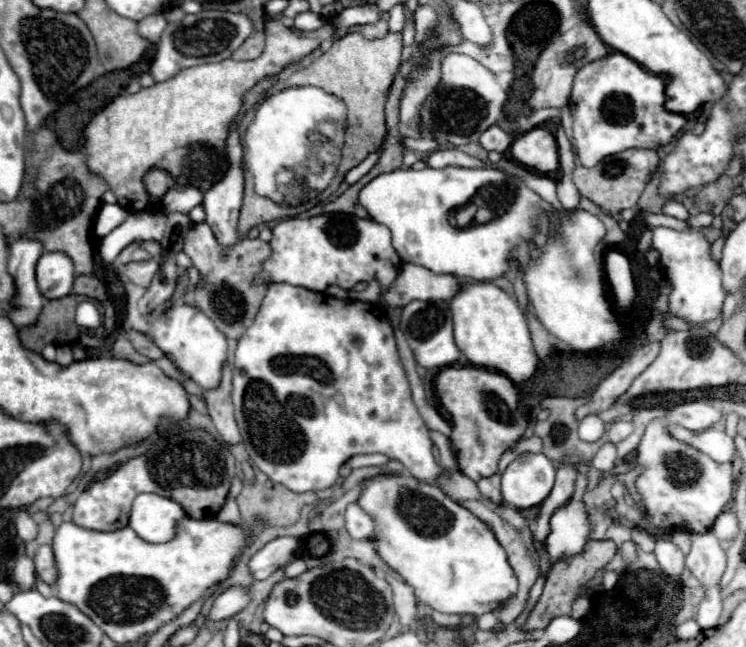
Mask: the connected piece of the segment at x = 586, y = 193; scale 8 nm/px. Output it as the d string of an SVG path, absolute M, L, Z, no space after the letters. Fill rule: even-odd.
M628 149L612 157L606 157L602 163L598 163L592 169L586 167L574 169L574 185L582 197L596 203L604 213L616 217L620 215L620 211L628 207L636 207L646 183L656 173L658 163L660 163L658 155L652 149Z

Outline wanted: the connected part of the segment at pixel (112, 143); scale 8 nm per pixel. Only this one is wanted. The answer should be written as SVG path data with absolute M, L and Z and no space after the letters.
M278 19L266 21L264 35L266 35L266 47L264 53L258 59L252 61L236 61L236 59L224 59L218 63L206 63L198 67L190 67L180 71L176 77L156 83L152 87L140 89L134 95L118 95L110 105L106 105L98 115L92 117L92 121L86 125L86 151L88 151L88 167L90 171L104 177L104 181L110 185L110 191L116 195L118 205L126 211L142 211L146 209L150 195L142 183L142 177L152 169L164 169L168 171L178 185L192 185L206 193L220 177L228 171L228 157L224 153L224 145L228 139L228 129L232 121L240 115L244 93L252 89L252 85L260 83L264 77L278 75L288 65L302 61L312 51L324 47L332 41L332 33L336 33L336 23L332 19L326 19L326 23L316 31L298 31L288 29Z

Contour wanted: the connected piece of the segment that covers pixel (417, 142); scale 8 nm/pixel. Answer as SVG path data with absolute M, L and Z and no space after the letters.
M404 139L404 145L412 151L420 151L420 153L428 153L438 149L438 143L434 139Z

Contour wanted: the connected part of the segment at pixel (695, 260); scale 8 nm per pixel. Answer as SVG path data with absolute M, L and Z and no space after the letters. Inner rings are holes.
M656 227L652 231L652 245L660 253L662 275L670 283L668 311L674 317L684 319L688 325L704 325L714 321L722 313L726 289L722 285L722 269L712 257L712 243L706 239L702 229L676 231L668 227Z

